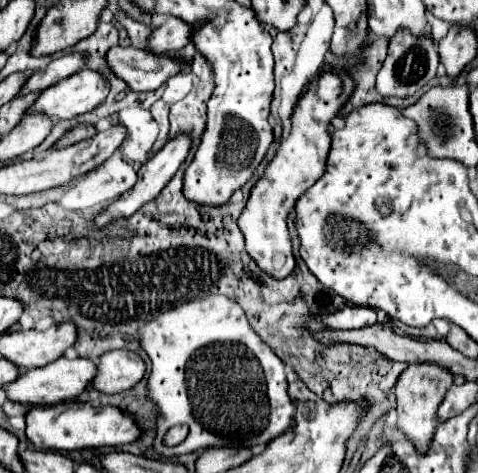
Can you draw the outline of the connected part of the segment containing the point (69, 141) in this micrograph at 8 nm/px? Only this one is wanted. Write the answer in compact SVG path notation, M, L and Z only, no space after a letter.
M77 125L77 127L73 127L71 131L67 131L67 133L53 145L53 149L65 149L65 147L71 147L71 145L75 145L75 143L79 143L79 141L91 139L95 133L97 133L95 125Z

